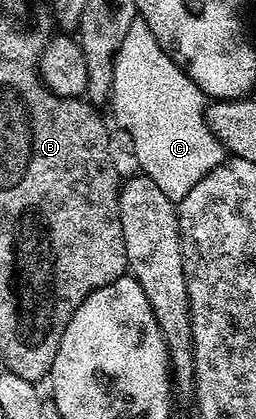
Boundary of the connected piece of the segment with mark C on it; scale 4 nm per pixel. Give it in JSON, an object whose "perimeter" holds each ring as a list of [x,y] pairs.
{"perimeter":[[[143,19],[130,23],[114,63],[110,110],[132,140],[139,172],[154,179],[173,203],[179,203],[198,179],[226,160],[224,144],[212,134],[204,117],[205,108],[204,92],[170,59],[158,39],[154,39],[154,31]]]}

